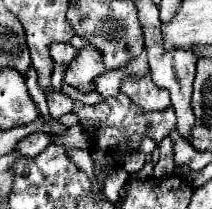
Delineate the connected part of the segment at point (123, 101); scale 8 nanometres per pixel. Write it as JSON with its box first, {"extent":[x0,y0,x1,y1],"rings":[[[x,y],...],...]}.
{"extent":[74,94,176,182],"rings":[[[118,94],[116,98],[106,98],[104,102],[94,104],[94,106],[86,106],[82,102],[76,102],[74,112],[78,114],[80,124],[84,126],[84,130],[92,138],[92,142],[96,142],[96,146],[92,148],[92,158],[94,158],[94,166],[96,166],[96,174],[98,174],[100,182],[104,182],[104,174],[100,168],[102,166],[108,166],[108,168],[120,166],[124,154],[128,150],[138,150],[140,140],[144,136],[150,136],[152,140],[162,140],[172,130],[176,130],[176,116],[174,116],[172,106],[168,110],[148,114],[146,110],[140,110],[140,106],[136,106],[124,94]]]}

